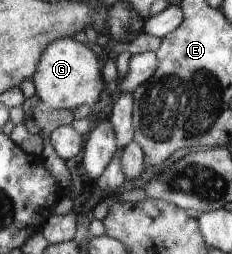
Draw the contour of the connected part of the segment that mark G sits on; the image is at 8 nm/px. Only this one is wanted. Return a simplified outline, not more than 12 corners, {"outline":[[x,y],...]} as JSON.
{"outline":[[72,38],[46,46],[32,76],[52,109],[92,106],[104,84],[96,54]]}

